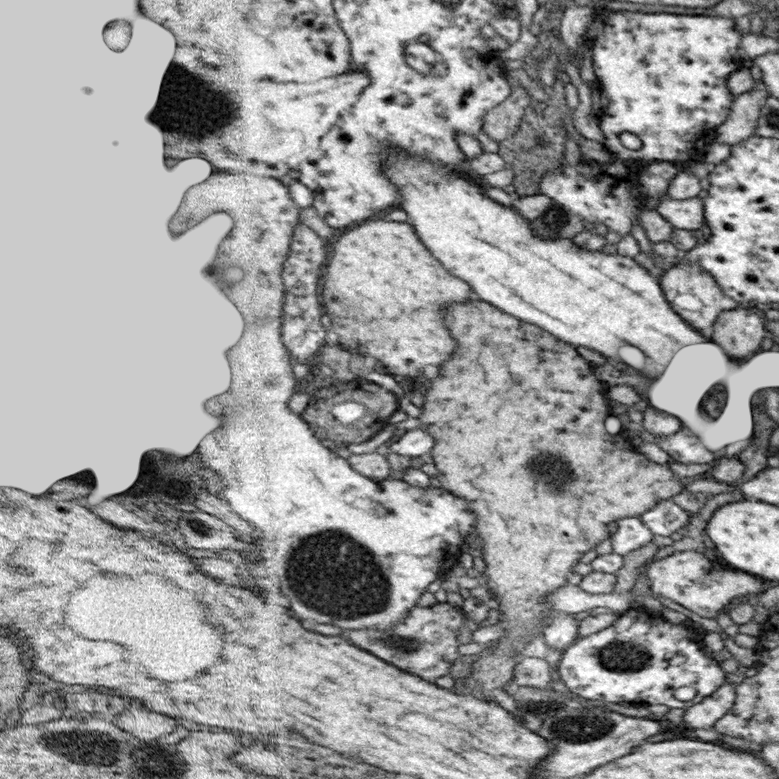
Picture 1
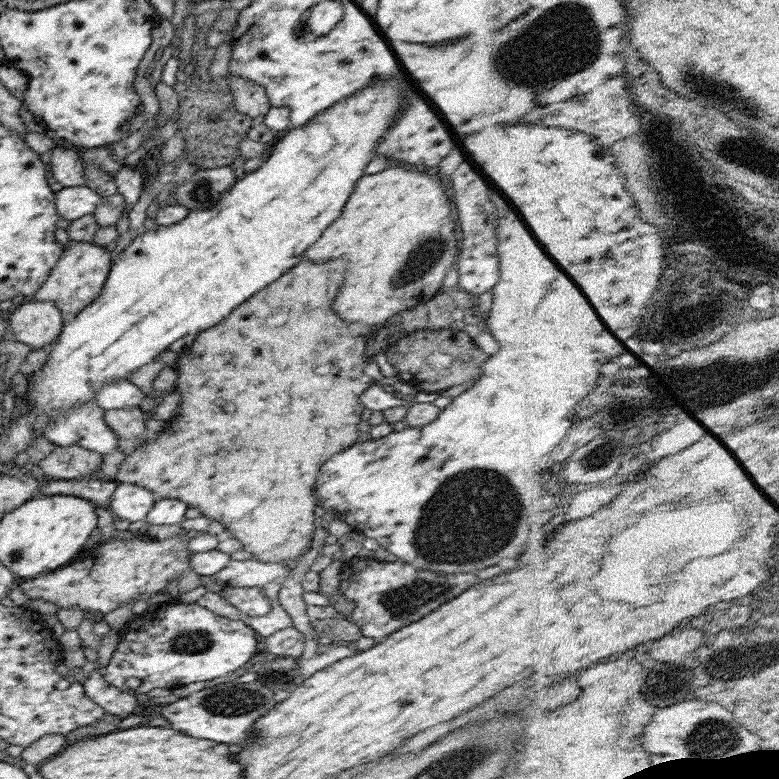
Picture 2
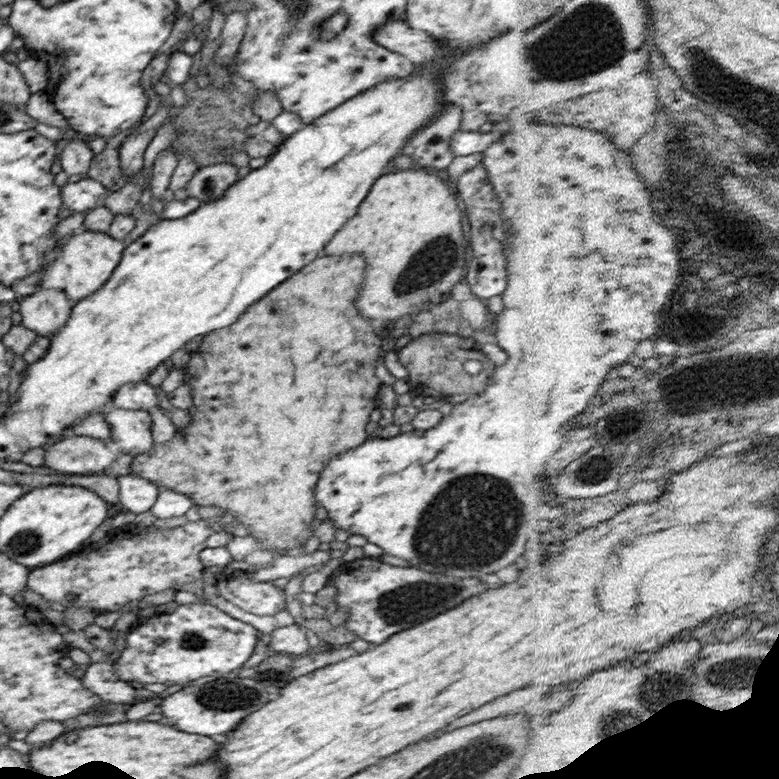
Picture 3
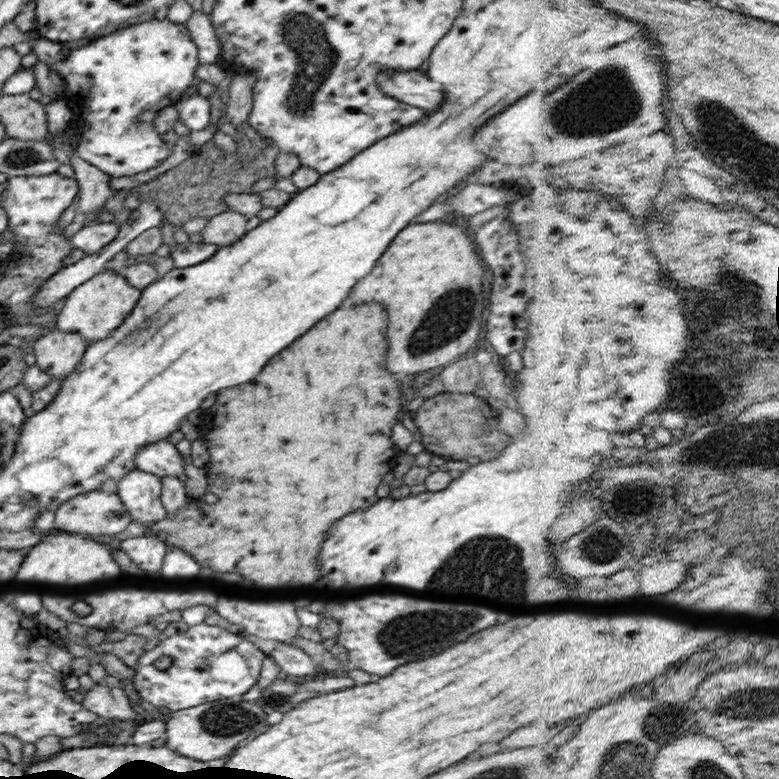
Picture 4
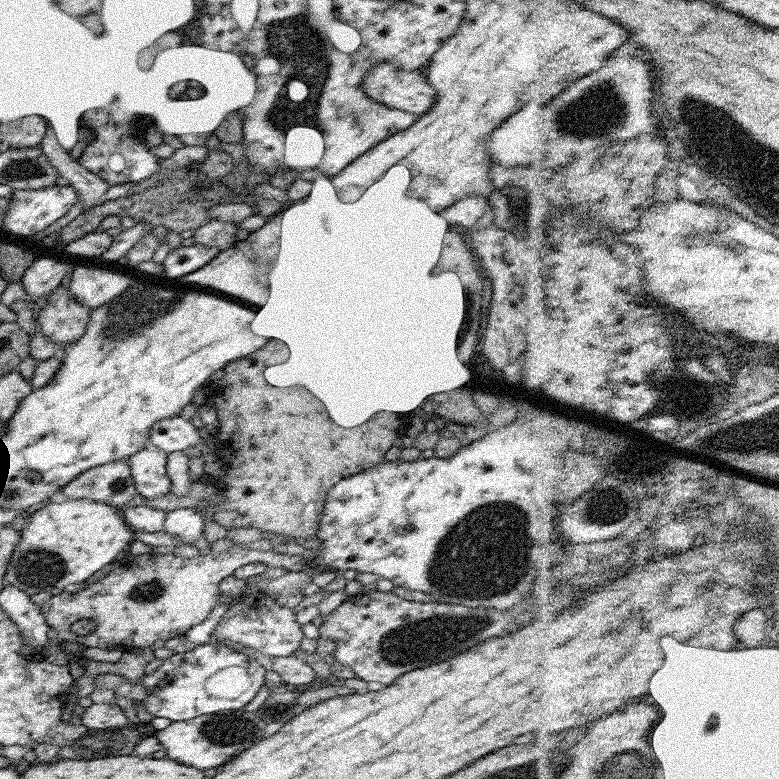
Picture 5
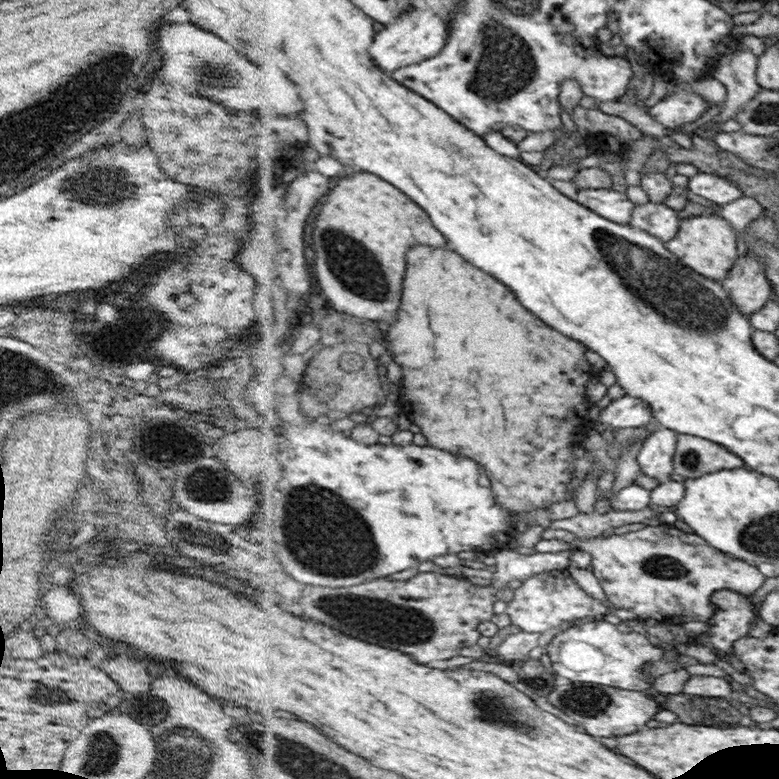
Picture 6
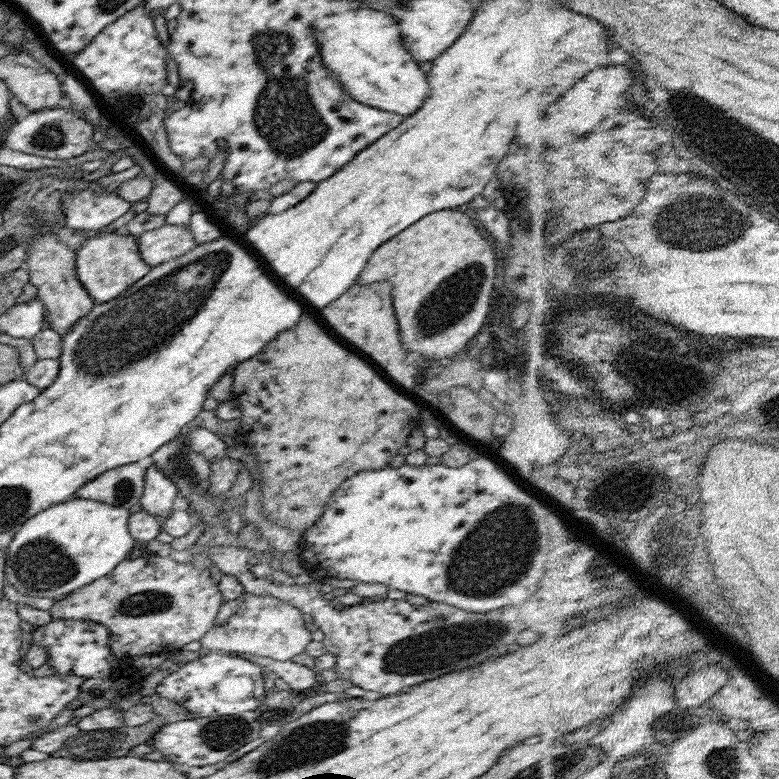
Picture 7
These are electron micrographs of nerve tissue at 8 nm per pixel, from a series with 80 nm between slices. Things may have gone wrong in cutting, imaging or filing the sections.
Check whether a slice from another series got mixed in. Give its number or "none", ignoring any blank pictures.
none

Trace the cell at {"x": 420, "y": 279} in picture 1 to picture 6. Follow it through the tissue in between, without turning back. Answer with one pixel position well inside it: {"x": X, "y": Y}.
{"x": 363, "y": 228}

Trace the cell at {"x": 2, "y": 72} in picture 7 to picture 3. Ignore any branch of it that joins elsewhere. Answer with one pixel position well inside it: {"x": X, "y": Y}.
{"x": 5, "y": 81}

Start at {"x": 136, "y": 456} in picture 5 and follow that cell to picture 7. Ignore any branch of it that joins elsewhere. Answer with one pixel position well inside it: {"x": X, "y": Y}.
{"x": 159, "y": 494}

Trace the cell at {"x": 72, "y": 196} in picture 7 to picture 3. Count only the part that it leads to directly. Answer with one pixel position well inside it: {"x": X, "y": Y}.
{"x": 88, "y": 194}

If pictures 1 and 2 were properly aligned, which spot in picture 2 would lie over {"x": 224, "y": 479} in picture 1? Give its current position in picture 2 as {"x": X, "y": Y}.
{"x": 571, "y": 409}

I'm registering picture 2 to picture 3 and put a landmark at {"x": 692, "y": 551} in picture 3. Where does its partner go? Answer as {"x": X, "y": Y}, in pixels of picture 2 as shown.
{"x": 695, "y": 537}

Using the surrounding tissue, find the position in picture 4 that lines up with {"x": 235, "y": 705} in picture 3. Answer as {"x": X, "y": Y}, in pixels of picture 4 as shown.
{"x": 239, "y": 731}

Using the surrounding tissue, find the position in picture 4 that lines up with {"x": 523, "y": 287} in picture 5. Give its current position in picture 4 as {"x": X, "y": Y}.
{"x": 530, "y": 273}

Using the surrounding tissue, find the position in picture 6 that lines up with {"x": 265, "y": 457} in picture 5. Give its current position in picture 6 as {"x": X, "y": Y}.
{"x": 546, "y": 437}

